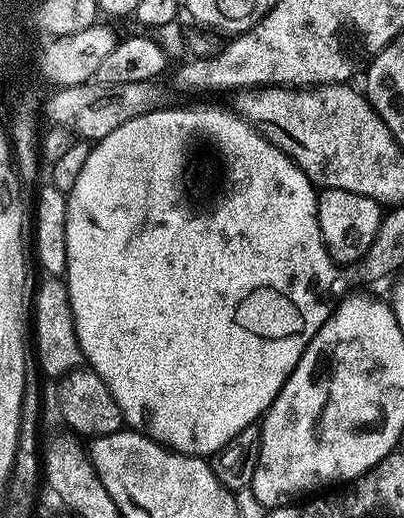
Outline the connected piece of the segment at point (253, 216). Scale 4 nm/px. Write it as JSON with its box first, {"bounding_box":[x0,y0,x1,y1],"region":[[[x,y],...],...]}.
{"bounding_box":[66,106,334,456],"region":[[[176,106],[173,110],[161,108],[146,116],[126,120],[126,124],[122,124],[122,128],[114,128],[114,132],[110,132],[108,138],[99,139],[91,147],[86,164],[79,172],[72,190],[66,194],[68,200],[68,207],[66,208],[66,256],[68,257],[66,285],[72,305],[76,335],[80,341],[80,351],[84,353],[84,362],[103,380],[106,388],[110,388],[118,408],[124,413],[125,423],[131,429],[147,434],[149,438],[160,443],[161,446],[167,446],[169,450],[177,450],[180,454],[193,456],[217,454],[226,444],[230,444],[230,440],[234,440],[234,436],[238,436],[238,432],[242,432],[242,428],[257,425],[263,419],[265,412],[270,408],[270,404],[278,396],[280,389],[283,388],[284,381],[294,372],[302,352],[306,352],[310,340],[314,340],[314,336],[322,328],[322,324],[326,324],[326,320],[334,309],[334,297],[332,298],[334,263],[328,254],[328,249],[324,246],[324,237],[320,235],[320,225],[316,215],[317,187],[313,186],[311,180],[300,171],[300,167],[291,158],[287,158],[275,144],[269,142],[263,134],[259,134],[245,118],[240,117],[231,109],[228,110],[223,110],[220,106]]]}

